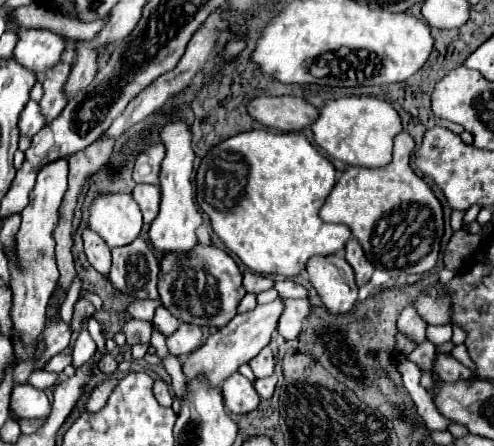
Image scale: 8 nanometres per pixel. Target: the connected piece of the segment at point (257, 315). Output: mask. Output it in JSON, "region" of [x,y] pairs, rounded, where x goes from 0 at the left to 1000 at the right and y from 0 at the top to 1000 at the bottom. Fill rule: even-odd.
{"region":[[[571,668],[547,682],[518,686],[510,700],[478,704],[453,735],[425,749],[425,758],[372,807],[368,830],[377,848],[417,843],[429,857],[429,865],[445,865],[466,839],[482,830],[482,821],[502,816],[502,807],[510,807],[547,767],[547,753],[559,740],[567,704],[571,704]]]}

